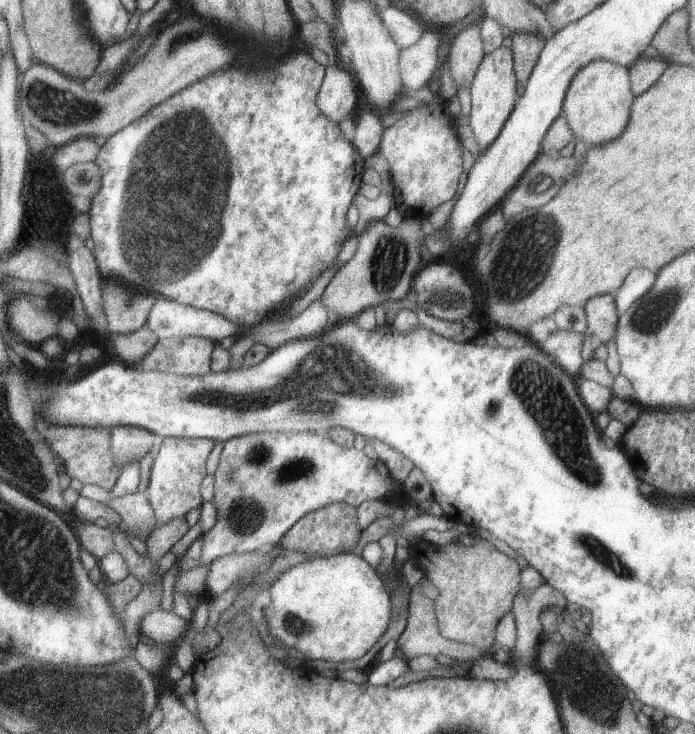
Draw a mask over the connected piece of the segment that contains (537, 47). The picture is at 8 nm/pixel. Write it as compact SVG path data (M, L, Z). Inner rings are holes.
M516 32L511 35L511 38L513 39L511 49L513 50L514 74L516 74L516 80L525 86L547 40L530 32L526 34Z

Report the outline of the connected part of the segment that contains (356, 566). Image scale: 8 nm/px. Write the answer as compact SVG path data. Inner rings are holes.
M356 553L315 557L298 563L282 572L280 578L270 585L269 591L272 598L270 608L265 607L263 613L272 638L278 638L288 648L296 648L308 660L358 660L384 636L390 624L390 595L376 570Z

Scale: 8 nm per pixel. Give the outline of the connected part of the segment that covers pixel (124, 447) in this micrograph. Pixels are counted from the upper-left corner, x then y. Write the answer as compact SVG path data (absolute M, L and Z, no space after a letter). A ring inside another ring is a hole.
M113 426L110 432L112 458L120 469L132 460L140 461L148 452L153 451L154 444L162 444L163 440L154 432L138 426Z

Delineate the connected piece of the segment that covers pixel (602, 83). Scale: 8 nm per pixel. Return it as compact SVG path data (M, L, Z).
M594 60L572 78L562 113L575 140L581 140L588 148L600 146L620 138L620 134L628 126L634 97L628 67L607 60Z

